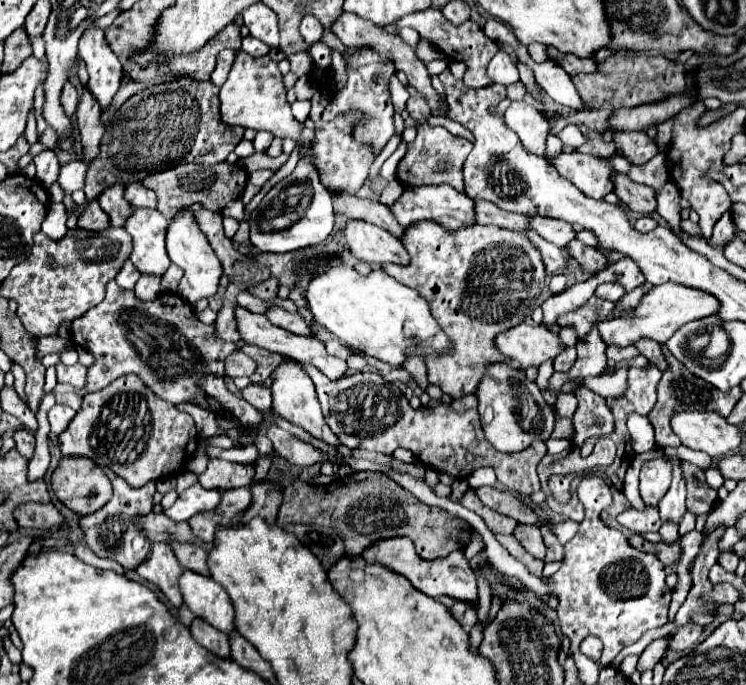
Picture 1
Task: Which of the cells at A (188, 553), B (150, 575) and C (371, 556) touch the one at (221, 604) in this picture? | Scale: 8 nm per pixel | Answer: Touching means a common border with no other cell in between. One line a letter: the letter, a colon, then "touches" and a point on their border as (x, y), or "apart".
A: touches (197, 573)
B: touches (179, 586)
C: apart

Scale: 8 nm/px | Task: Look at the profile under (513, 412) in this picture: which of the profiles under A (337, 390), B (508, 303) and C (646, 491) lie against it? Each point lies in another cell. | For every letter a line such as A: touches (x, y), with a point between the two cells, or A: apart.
A: touches (490, 442)
B: touches (491, 365)
C: apart

